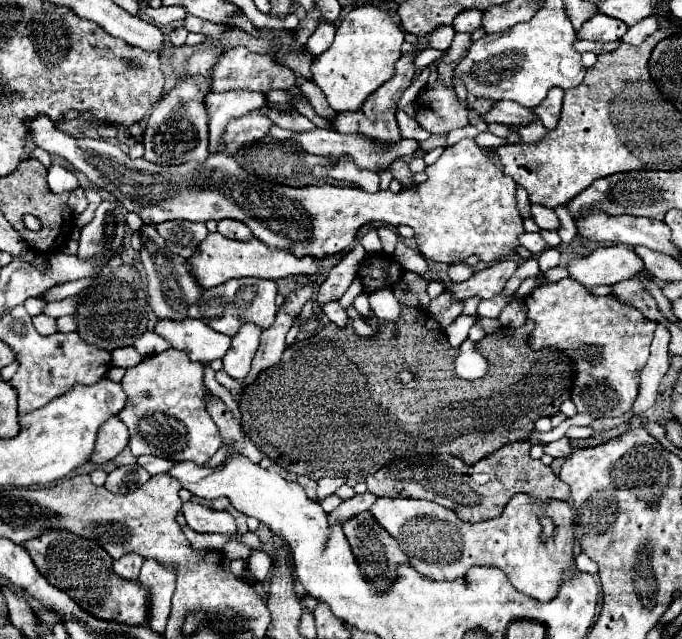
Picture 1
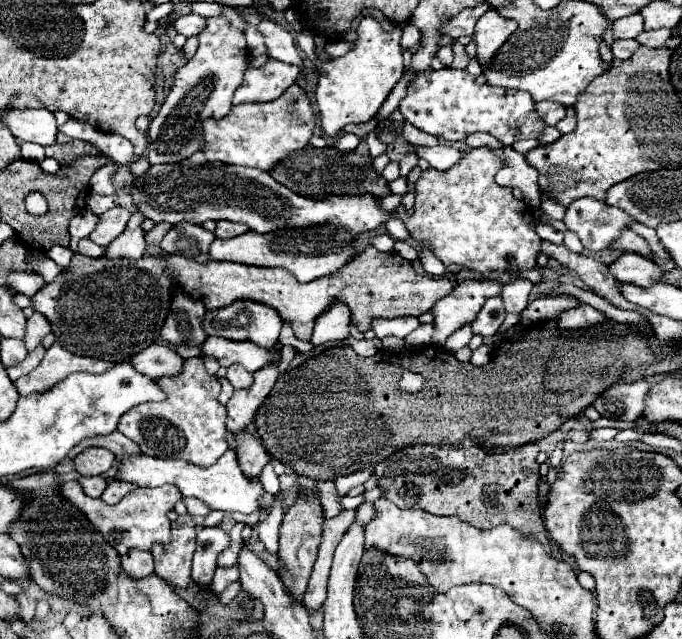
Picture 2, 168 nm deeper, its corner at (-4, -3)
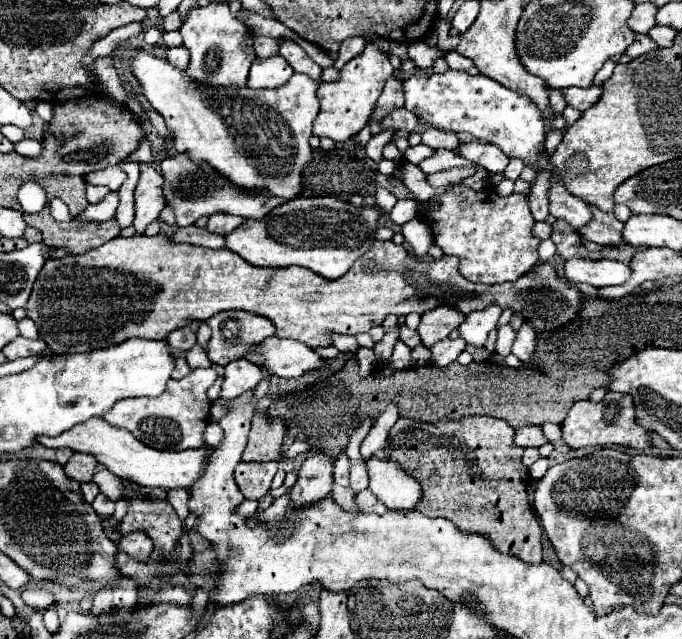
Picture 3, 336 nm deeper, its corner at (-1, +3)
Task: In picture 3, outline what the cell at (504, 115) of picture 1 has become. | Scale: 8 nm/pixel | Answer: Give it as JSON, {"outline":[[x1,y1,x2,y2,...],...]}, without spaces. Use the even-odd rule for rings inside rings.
{"outline":[[590,86,590,88,566,88,566,100,570,106,578,108,580,112,588,110,590,106,594,106,598,102,598,98,602,96,602,88,600,86]]}

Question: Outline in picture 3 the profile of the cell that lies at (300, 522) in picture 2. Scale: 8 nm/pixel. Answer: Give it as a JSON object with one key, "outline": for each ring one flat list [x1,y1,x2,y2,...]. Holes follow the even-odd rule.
{"outline":[[324,452,310,454,300,466,300,478,292,486,290,494,296,506,314,504,332,490,334,482,334,458]]}

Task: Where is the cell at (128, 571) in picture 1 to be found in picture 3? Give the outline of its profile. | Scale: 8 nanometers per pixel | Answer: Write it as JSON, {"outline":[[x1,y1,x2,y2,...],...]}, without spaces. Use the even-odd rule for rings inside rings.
{"outline":[[132,532,128,536,122,536,120,544,118,544,120,550,124,550,128,556,140,560,140,562,146,562,146,558,152,554,152,540,142,534,142,532]]}

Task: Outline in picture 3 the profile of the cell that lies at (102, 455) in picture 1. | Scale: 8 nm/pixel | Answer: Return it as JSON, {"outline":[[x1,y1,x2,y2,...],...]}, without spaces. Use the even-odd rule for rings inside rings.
{"outline":[[72,454,72,458,68,460,68,464,64,466,64,472,70,480,74,482,90,482,94,476,94,468,96,468,96,460,90,454]]}

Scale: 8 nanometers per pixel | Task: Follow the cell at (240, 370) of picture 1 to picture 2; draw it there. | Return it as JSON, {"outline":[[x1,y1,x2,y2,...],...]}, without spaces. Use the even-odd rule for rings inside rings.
{"outline":[[233,364,233,366,229,366,229,370,227,370,227,380,229,380,235,388,245,388,245,386,249,386,249,384,253,382,253,374,247,372,241,364]]}

